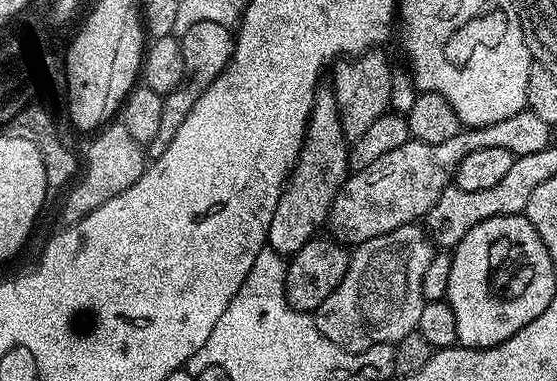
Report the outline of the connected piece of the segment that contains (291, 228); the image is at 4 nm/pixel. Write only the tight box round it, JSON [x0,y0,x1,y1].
[267,90,351,257]

